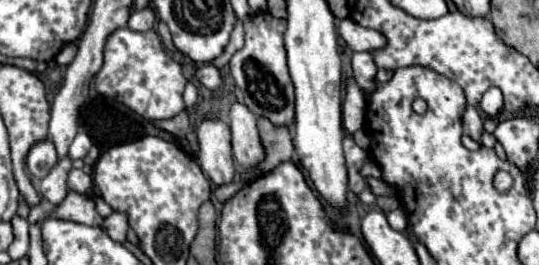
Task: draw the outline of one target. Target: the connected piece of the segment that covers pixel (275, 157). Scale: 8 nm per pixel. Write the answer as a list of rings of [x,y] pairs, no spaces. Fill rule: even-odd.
[[[265,117],[257,119],[257,127],[259,127],[259,135],[261,135],[261,141],[263,141],[263,147],[267,153],[263,165],[259,165],[259,171],[267,173],[267,171],[273,171],[279,163],[291,161],[293,151],[295,151],[291,131],[285,125],[281,125],[281,127],[273,125]]]

